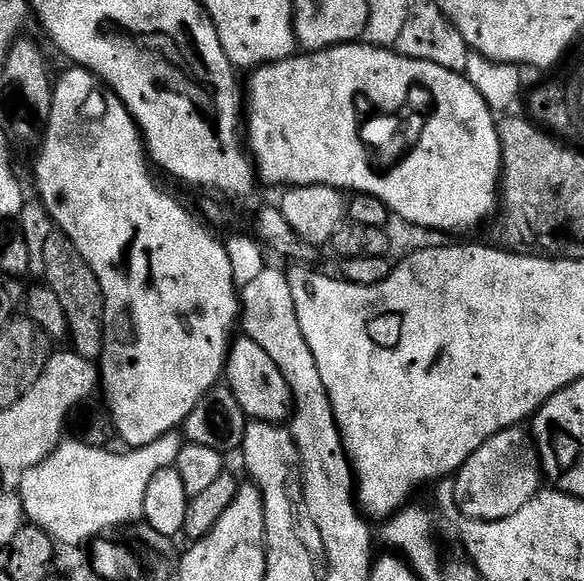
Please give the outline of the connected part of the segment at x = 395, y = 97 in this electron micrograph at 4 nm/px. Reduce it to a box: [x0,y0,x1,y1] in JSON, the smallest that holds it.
[246,41,504,234]

